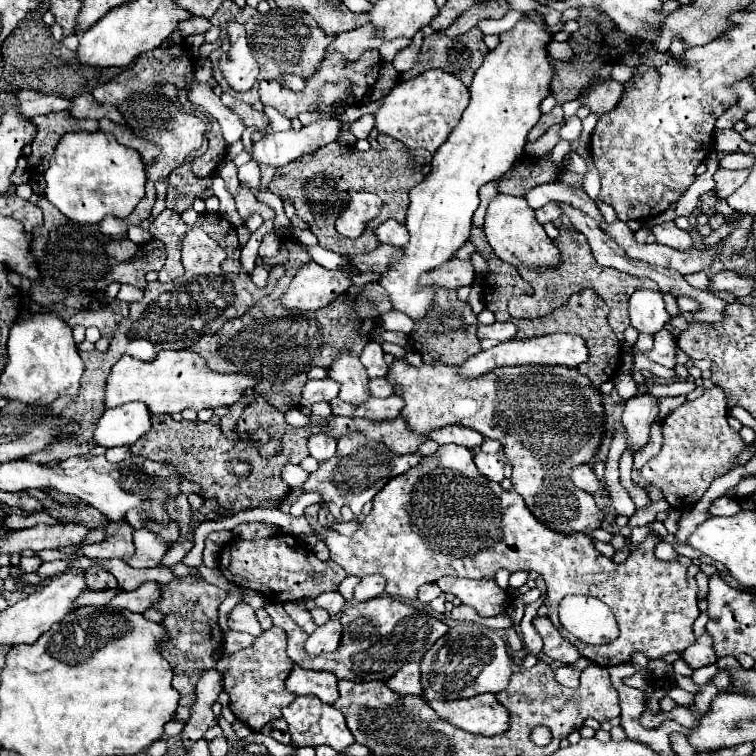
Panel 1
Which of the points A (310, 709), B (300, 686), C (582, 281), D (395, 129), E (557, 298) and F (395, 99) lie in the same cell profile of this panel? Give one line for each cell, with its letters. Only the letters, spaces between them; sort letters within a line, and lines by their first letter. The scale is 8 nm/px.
A
B
C E
D F

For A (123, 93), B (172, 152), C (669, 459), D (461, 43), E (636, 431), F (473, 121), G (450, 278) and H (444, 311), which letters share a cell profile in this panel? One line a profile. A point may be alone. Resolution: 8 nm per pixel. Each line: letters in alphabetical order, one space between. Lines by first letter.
A B
C
D
E
F
G
H

